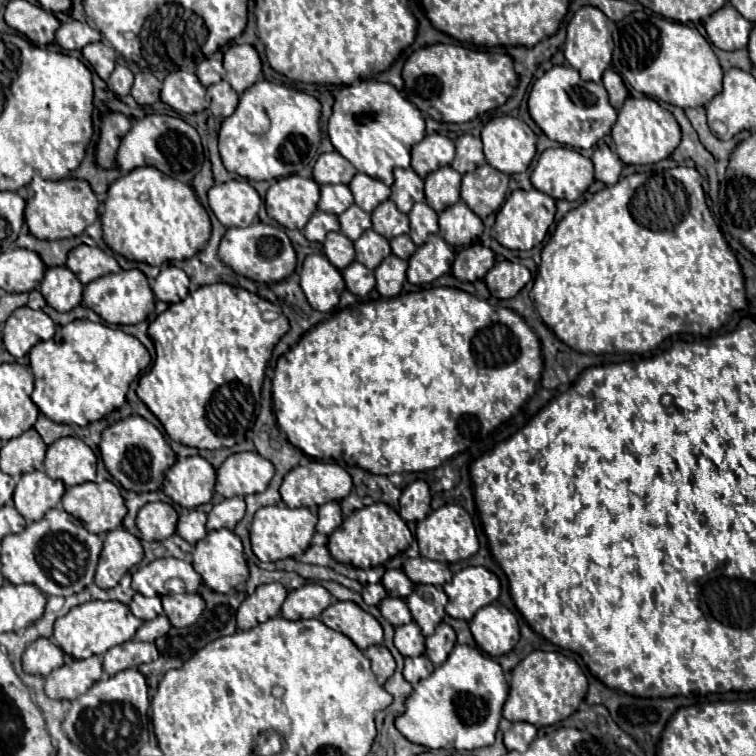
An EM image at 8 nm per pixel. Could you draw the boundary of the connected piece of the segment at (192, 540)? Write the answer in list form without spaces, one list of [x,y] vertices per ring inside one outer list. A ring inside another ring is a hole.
[[[190,510],[186,516],[180,516],[176,534],[182,536],[188,544],[196,544],[206,538],[206,514],[202,510]]]

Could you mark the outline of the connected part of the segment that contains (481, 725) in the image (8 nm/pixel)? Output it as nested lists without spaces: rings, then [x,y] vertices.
[[[456,644],[450,658],[430,678],[422,680],[406,700],[406,712],[396,718],[396,728],[414,744],[444,750],[476,750],[494,744],[508,682],[496,660],[472,646]]]

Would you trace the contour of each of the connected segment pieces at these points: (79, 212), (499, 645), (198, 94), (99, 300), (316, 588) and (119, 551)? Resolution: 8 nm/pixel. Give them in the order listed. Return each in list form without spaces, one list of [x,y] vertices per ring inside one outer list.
[[[34,176],[28,184],[28,198],[26,198],[26,224],[36,238],[42,240],[62,240],[80,236],[86,226],[90,226],[98,218],[98,200],[86,180],[78,178],[64,178],[58,182],[44,180]]]
[[[490,604],[478,610],[470,620],[470,630],[478,646],[494,658],[508,654],[520,638],[516,616],[500,604]]]
[[[176,70],[164,78],[160,98],[180,114],[194,114],[206,108],[206,88],[194,72]]]
[[[122,270],[114,276],[106,276],[104,282],[90,282],[84,288],[82,304],[86,308],[92,308],[108,324],[124,326],[124,324],[138,324],[148,318],[148,314],[154,310],[154,294],[148,286],[146,276],[140,270]]]
[[[306,584],[298,590],[288,592],[282,604],[282,616],[286,620],[302,620],[302,618],[320,618],[322,610],[332,604],[330,592],[320,584]]]
[[[124,528],[110,530],[104,538],[104,548],[96,568],[96,586],[102,590],[114,588],[120,578],[136,566],[144,556],[140,540]]]

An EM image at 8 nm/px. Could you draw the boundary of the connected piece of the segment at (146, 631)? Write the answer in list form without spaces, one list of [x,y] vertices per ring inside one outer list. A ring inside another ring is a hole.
[[[158,616],[150,622],[144,622],[138,632],[134,634],[134,640],[144,640],[144,642],[154,642],[156,638],[160,638],[162,634],[166,634],[170,630],[170,622],[166,616]]]

